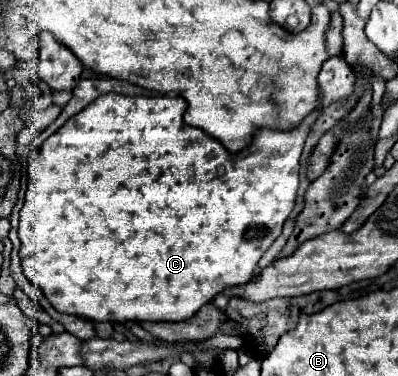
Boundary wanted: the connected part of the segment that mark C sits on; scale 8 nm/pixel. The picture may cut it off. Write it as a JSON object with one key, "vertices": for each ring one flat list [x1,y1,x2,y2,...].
{"vertices":[[343,56,329,58,318,75,318,88,321,107,310,113,301,125,291,132,281,130,263,130,257,128,253,132,251,144,241,152,227,152,219,140,207,136,199,128,189,128,183,122,183,114,187,108,187,102,179,96,137,96,129,98,123,94,107,94,99,96,95,104,89,104,79,114,71,116,55,134,51,134,39,148,39,152,28,158,27,189,25,202,19,214,19,238,21,238,21,266,25,276,47,296,47,300,65,314,85,316,95,322,143,322,143,320,165,320,165,322,177,322,187,320,193,316,203,304,207,304,213,296,223,292,223,288,245,284,253,278,255,266,261,260,261,256,269,250,269,246,277,240,281,234,283,222,289,218,297,188,299,188,299,156,303,152,303,144,317,118,323,113,329,104,343,102,349,98,355,90,355,74,353,68,343,60]]}

